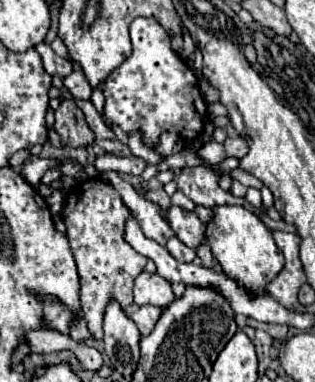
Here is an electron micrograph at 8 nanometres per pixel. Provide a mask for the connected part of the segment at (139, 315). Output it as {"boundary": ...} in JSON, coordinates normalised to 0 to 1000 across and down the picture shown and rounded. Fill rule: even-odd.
{"boundary":[[[444,801],[444,806],[425,806],[406,827],[413,827],[413,838],[432,843],[444,874],[470,880],[489,864],[508,822],[514,822],[514,806],[502,806],[502,801]]]}

